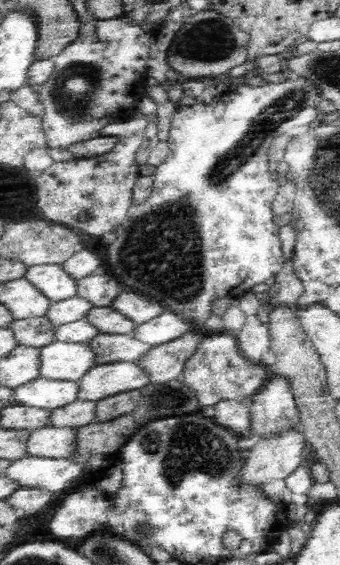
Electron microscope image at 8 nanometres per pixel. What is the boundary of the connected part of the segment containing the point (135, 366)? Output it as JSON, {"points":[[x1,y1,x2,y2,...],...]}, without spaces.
{"points":[[137,361,98,364,87,372,82,380,79,380,79,399,98,401,118,392,140,389,150,383,149,378,151,378,151,373,145,367,141,367]]}

